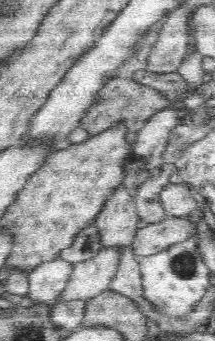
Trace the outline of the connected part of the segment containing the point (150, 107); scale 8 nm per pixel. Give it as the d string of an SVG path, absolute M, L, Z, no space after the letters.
M114 79L106 83L100 93L96 95L97 103L92 105L86 115L80 121L80 127L86 129L90 136L98 135L102 131L106 131L116 124L126 124L126 139L133 142L138 131L144 127L144 123L158 113L160 109L168 109L170 101L163 96L160 91L141 83L136 83L132 79Z

